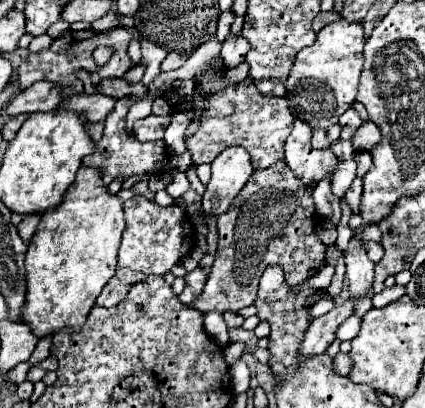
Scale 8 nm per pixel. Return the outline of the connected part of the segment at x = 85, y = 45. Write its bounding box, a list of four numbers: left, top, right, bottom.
[18,28,134,98]

